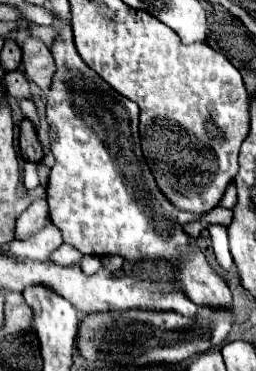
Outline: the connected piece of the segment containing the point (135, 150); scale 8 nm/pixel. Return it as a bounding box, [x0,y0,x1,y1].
[47,19,233,311]

